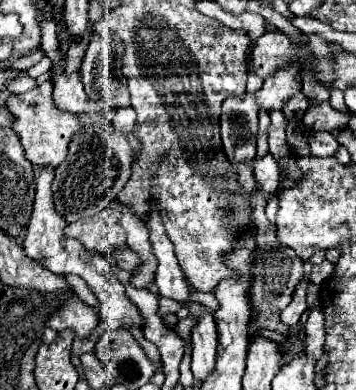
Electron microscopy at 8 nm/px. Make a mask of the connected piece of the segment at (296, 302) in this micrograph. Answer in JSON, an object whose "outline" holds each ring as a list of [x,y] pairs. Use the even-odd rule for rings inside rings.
{"outline":[[[303,262],[303,280],[295,286],[291,304],[281,312],[281,320],[283,320],[285,324],[289,324],[289,326],[295,326],[295,324],[299,322],[301,314],[303,314],[305,308],[307,308],[307,286],[311,284],[311,282],[309,282],[311,268],[313,268],[311,262]]]}

